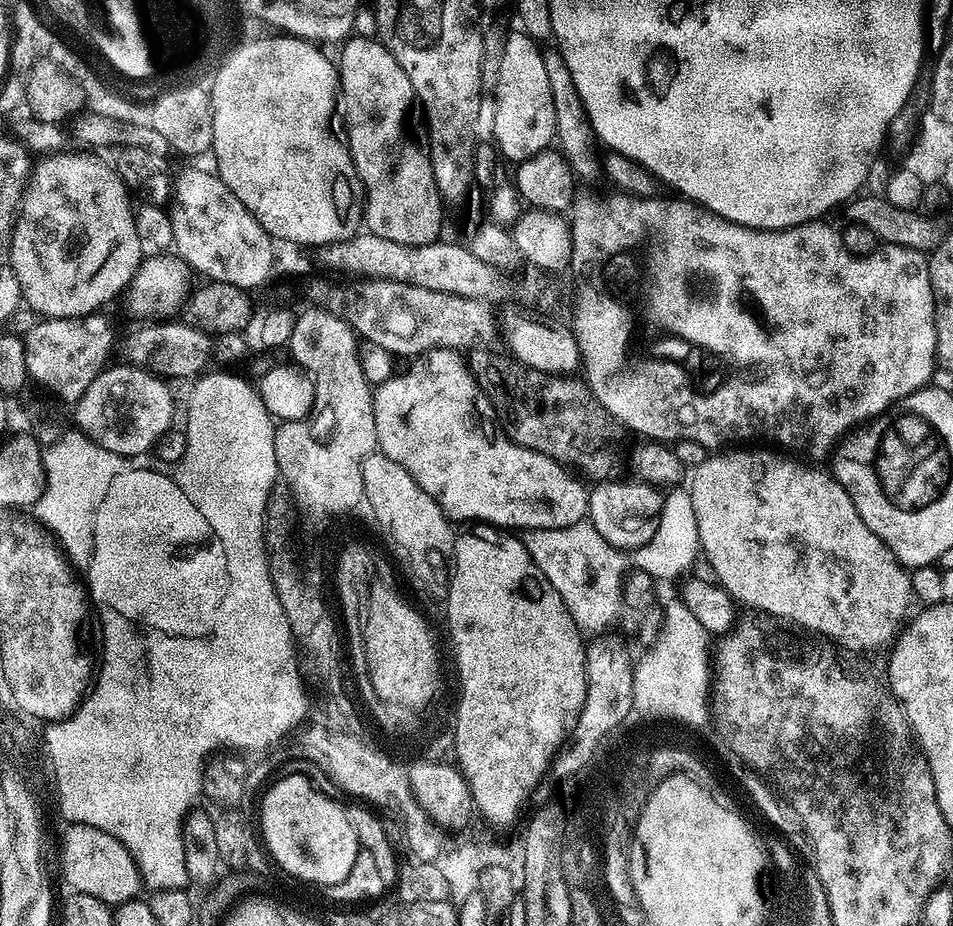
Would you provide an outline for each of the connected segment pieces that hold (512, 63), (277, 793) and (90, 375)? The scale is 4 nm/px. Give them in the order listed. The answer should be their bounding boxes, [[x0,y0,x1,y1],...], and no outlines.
[[492,30,556,162],[258,775,360,881],[23,314,116,406]]

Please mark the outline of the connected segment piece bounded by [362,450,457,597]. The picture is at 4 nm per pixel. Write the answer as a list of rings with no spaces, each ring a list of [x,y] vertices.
[[[379,450],[371,452],[362,460],[362,486],[364,500],[372,507],[380,528],[393,530],[393,535],[403,544],[402,551],[407,555],[408,573],[417,588],[434,591],[443,597],[448,591],[448,581],[452,578],[452,548],[456,545],[457,533],[452,532],[453,521],[448,519],[442,506],[394,458],[386,458]]]

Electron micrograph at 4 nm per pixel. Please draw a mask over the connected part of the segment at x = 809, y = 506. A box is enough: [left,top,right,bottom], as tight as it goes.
[688,450,914,652]

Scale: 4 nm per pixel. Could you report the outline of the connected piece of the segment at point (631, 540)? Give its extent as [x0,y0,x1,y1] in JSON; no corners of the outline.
[587,478,665,550]

